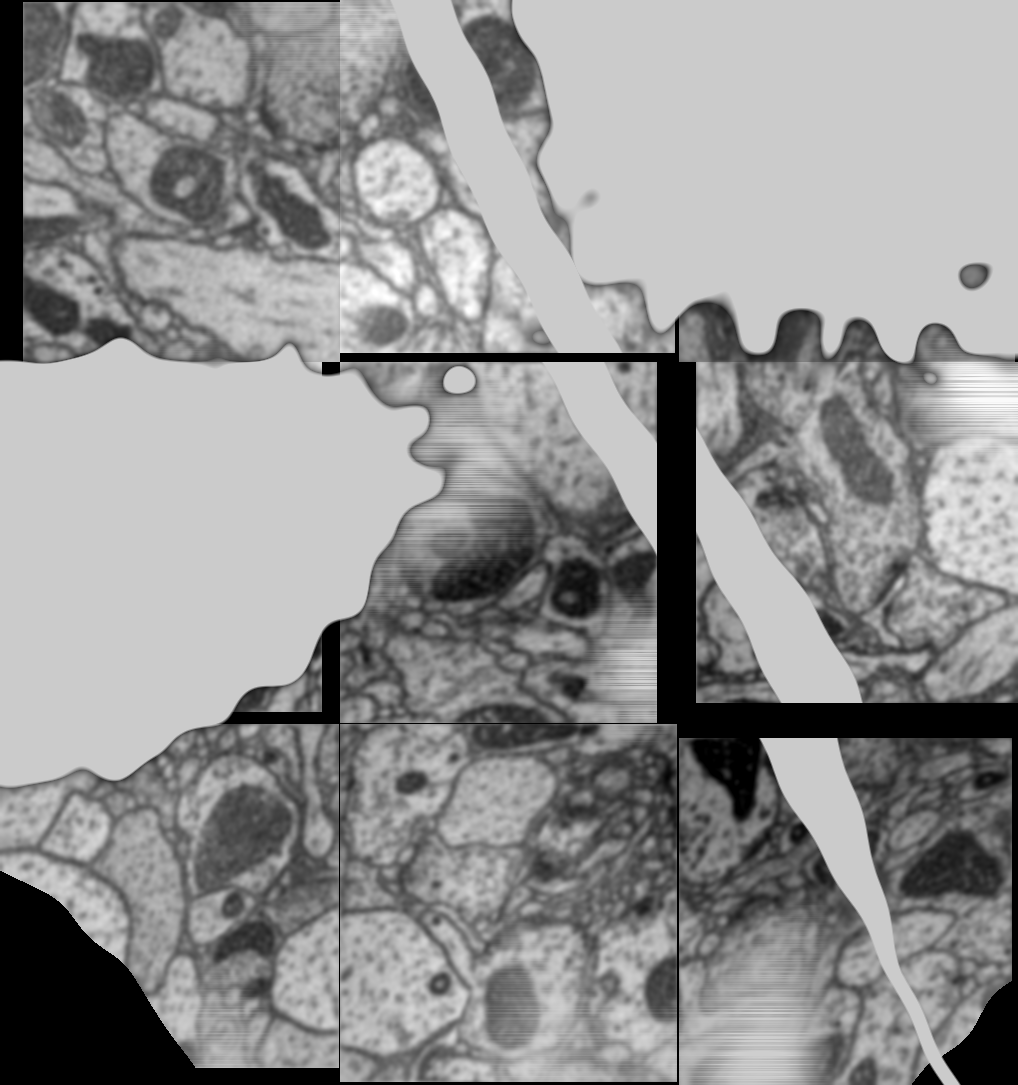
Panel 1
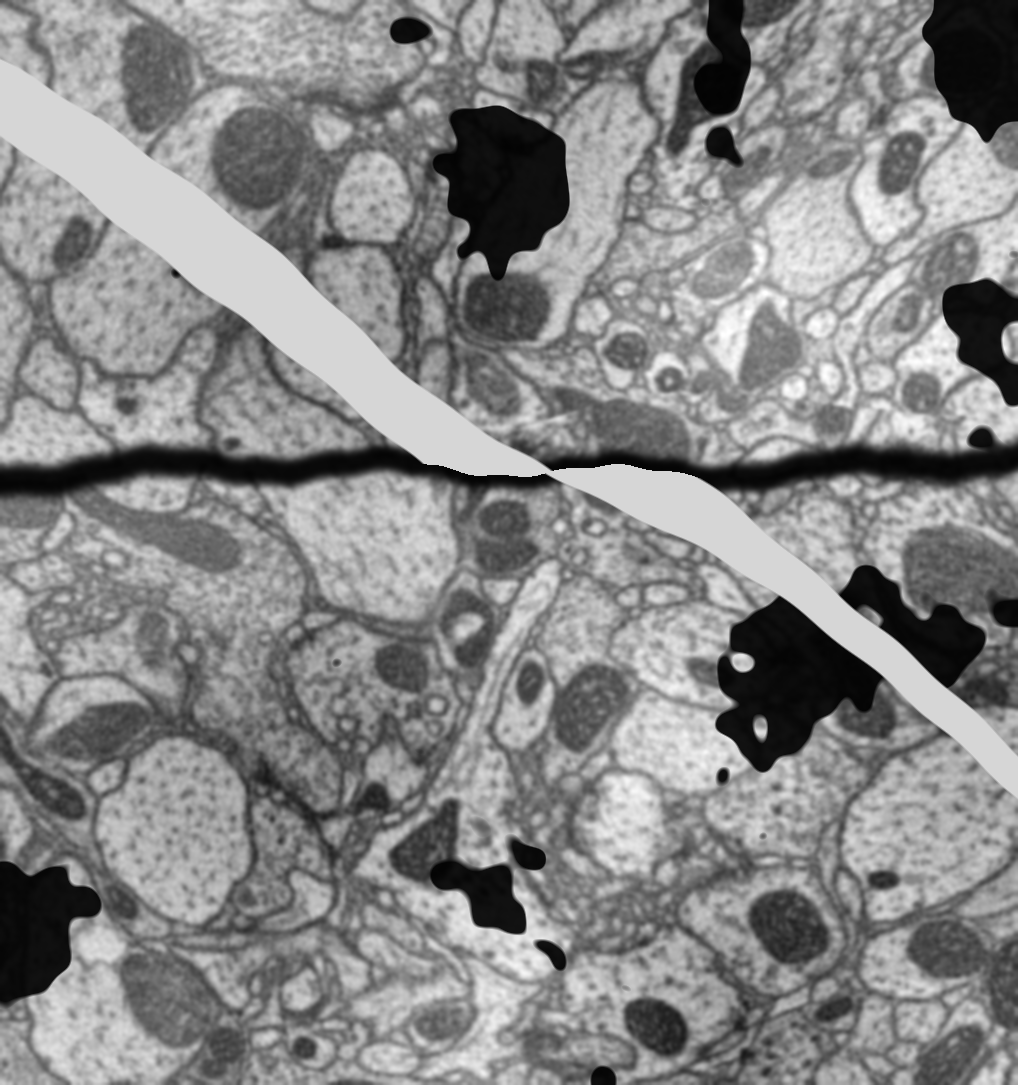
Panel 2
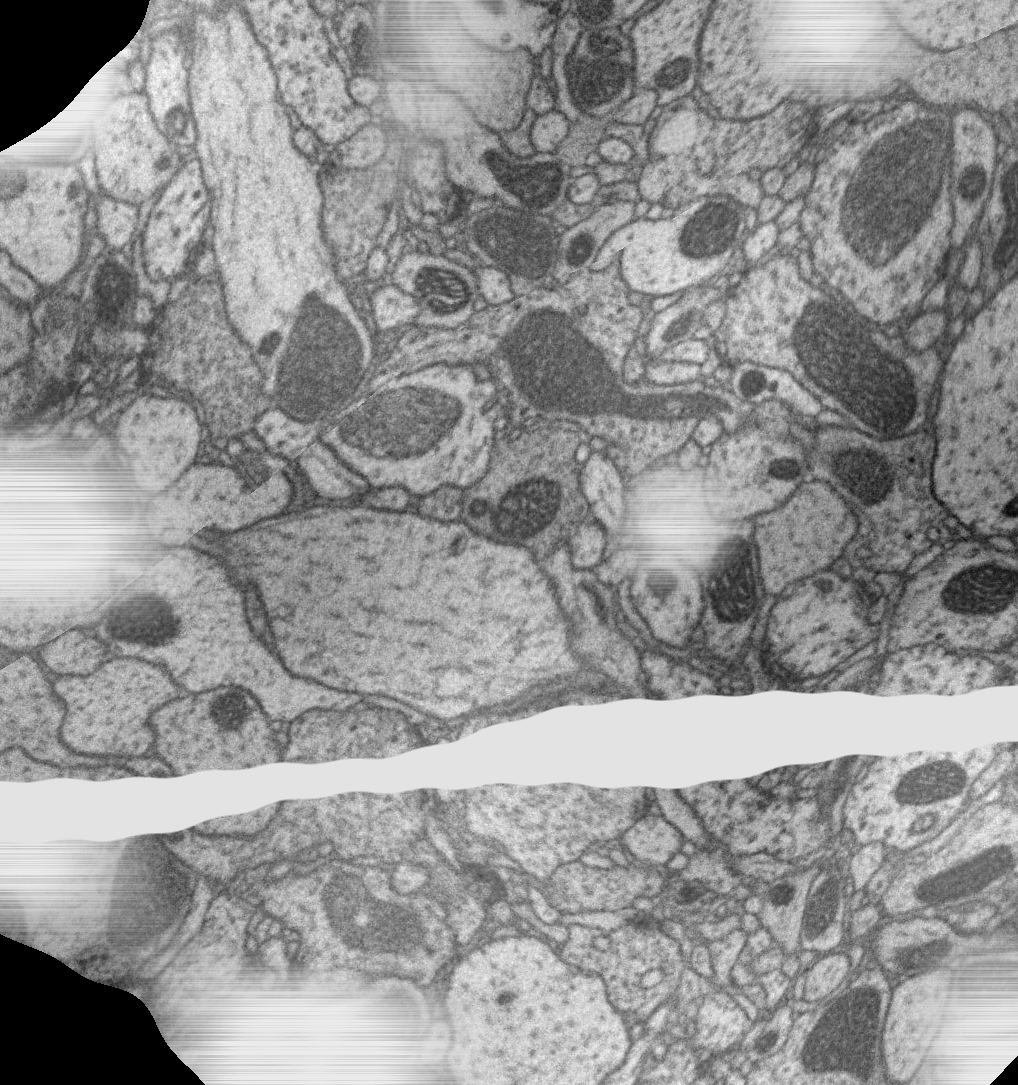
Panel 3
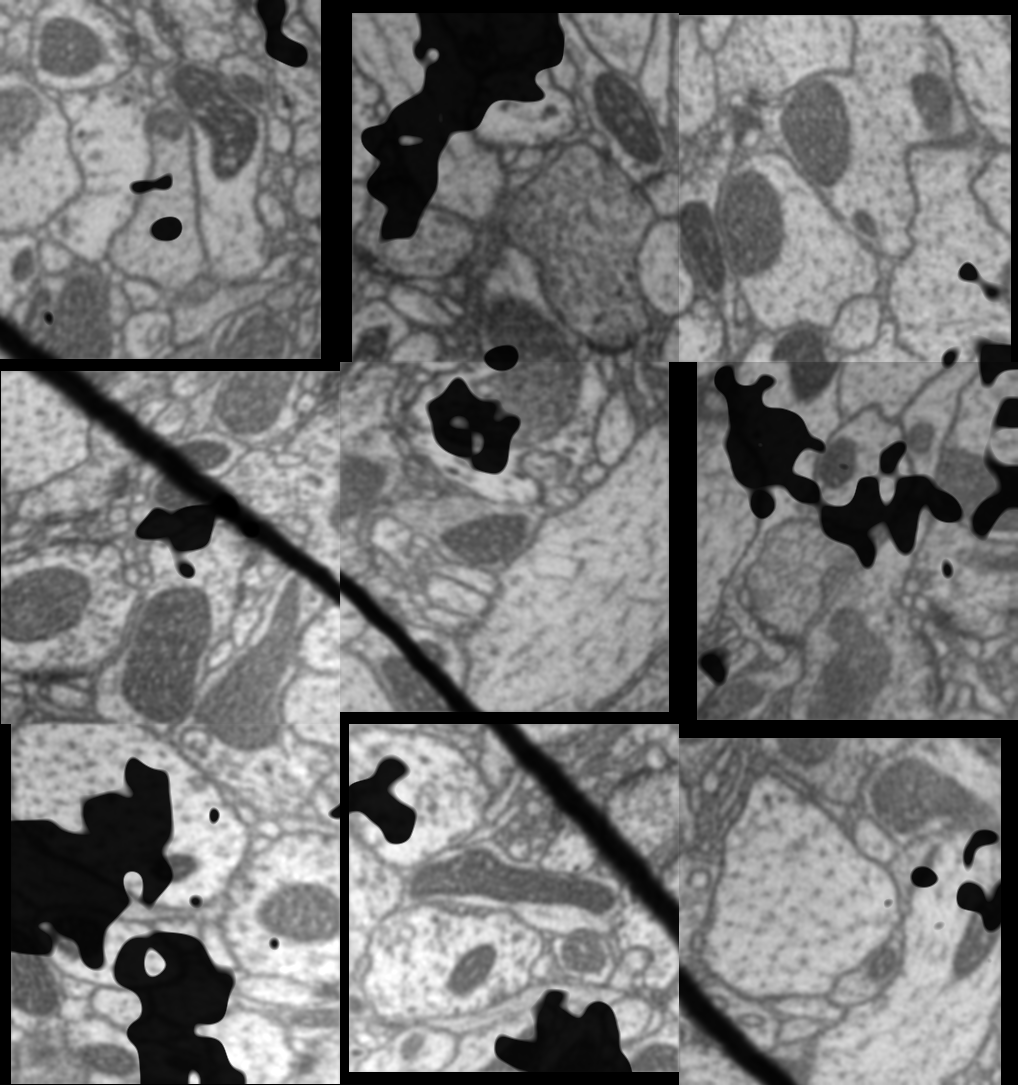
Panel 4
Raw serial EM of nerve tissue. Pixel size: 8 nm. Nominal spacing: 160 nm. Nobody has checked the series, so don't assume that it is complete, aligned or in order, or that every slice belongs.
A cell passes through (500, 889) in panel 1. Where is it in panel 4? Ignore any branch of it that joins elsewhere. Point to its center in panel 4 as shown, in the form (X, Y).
(339, 469)

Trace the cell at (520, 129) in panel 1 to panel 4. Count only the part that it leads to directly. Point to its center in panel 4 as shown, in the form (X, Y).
(626, 573)

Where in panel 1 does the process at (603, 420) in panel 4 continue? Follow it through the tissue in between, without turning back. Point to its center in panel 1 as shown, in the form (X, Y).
(395, 261)

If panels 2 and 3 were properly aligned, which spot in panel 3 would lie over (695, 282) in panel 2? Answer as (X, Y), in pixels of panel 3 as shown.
(422, 188)

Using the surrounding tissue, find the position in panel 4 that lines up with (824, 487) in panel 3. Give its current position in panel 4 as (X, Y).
(279, 702)

